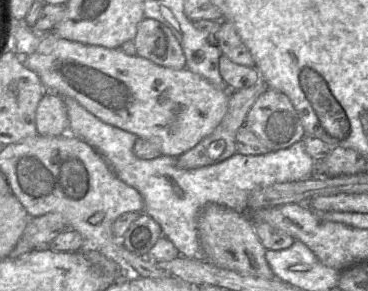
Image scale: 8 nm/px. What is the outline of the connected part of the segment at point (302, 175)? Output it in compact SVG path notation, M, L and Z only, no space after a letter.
M62 97L62 99L66 105L70 122L70 133L68 134L82 139L93 147L120 180L140 193L144 200L144 213L160 225L163 237L171 241L180 256L184 258L205 259L198 236L198 217L201 210L207 205L216 204L240 213L248 213L248 200L255 191L276 183L305 181L315 176L315 160L306 152L302 140L287 149L263 155L245 156L235 153L222 162L196 169L181 169L176 164L177 158L170 156L161 155L152 160L140 159L133 152L134 144L138 139L136 135L104 123L71 97Z

